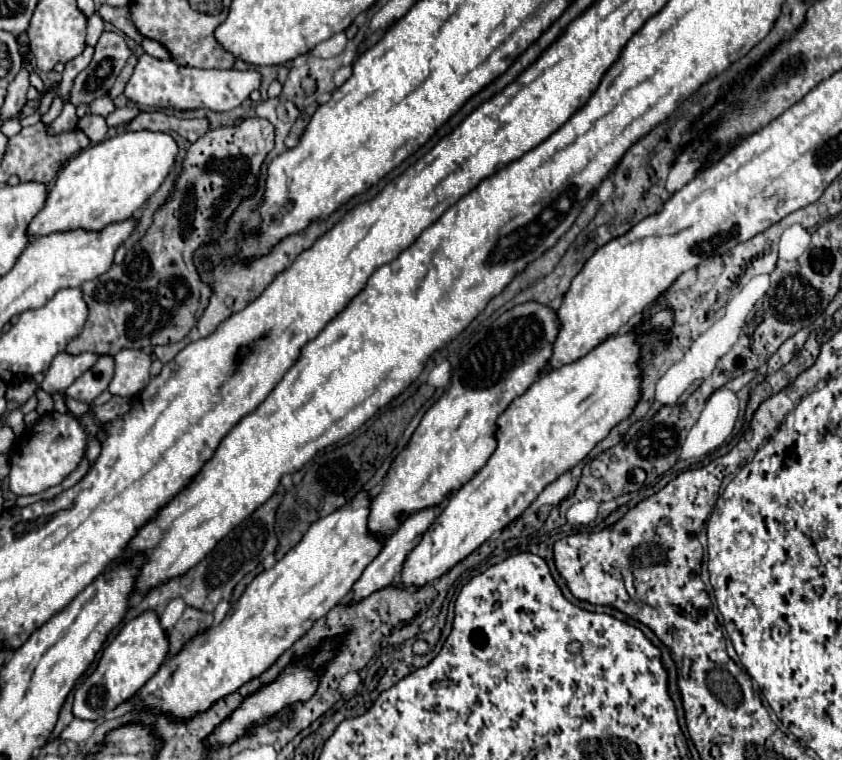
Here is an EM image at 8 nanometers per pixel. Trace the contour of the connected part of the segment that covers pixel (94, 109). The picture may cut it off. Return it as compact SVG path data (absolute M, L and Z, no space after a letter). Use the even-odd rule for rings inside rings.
M103 95L103 97L95 99L89 107L91 107L91 113L101 115L101 117L107 117L109 113L113 113L113 111L115 111L115 105L113 105L113 101L111 101L107 95Z

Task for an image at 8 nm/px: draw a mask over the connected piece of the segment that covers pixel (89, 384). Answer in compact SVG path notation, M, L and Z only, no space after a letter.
M101 355L97 359L97 363L85 371L83 375L79 375L67 389L65 395L83 403L91 403L99 393L103 393L107 389L107 385L111 383L115 373L115 361L111 355Z

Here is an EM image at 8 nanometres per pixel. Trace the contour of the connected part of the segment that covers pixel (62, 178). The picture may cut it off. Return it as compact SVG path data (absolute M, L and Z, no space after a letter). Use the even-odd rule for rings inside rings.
M147 129L125 131L83 149L67 161L55 179L45 207L29 225L29 235L39 237L77 227L101 231L109 223L133 217L133 213L161 187L175 163L177 151L177 141L169 133Z

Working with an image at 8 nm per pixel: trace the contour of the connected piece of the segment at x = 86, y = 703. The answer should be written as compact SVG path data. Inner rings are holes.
M153 611L131 619L123 625L119 635L107 645L101 661L93 675L89 675L77 689L73 697L73 715L77 719L97 721L107 711L113 711L119 703L133 697L159 669L169 651L169 641L159 625L159 617Z

